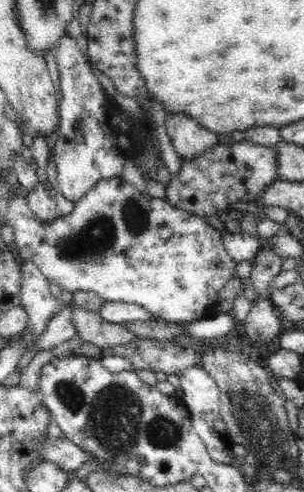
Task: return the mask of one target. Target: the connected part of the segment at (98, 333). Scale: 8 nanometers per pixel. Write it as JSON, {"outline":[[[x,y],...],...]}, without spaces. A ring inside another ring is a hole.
{"outline":[[[70,303],[74,307],[72,313],[72,324],[77,331],[77,337],[84,343],[94,343],[98,347],[105,348],[110,346],[125,346],[126,344],[135,342],[140,339],[140,336],[132,333],[126,325],[107,323],[103,321],[100,316],[100,311],[92,312],[86,311],[83,307],[76,306],[74,303]]]}

